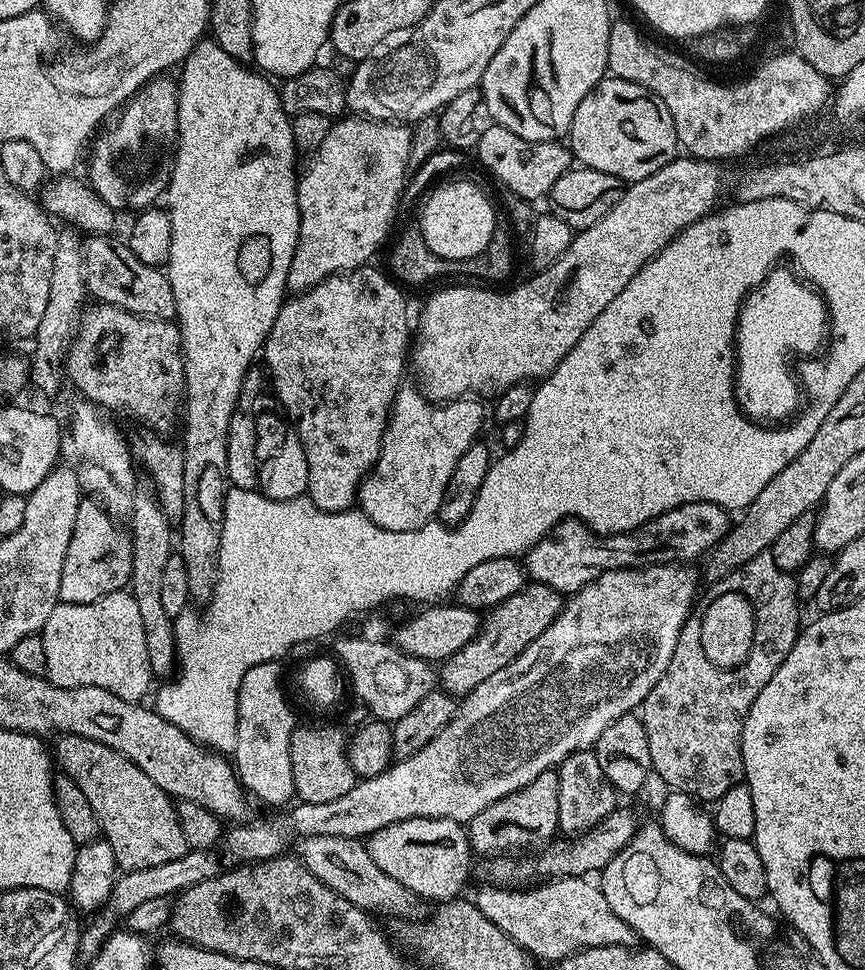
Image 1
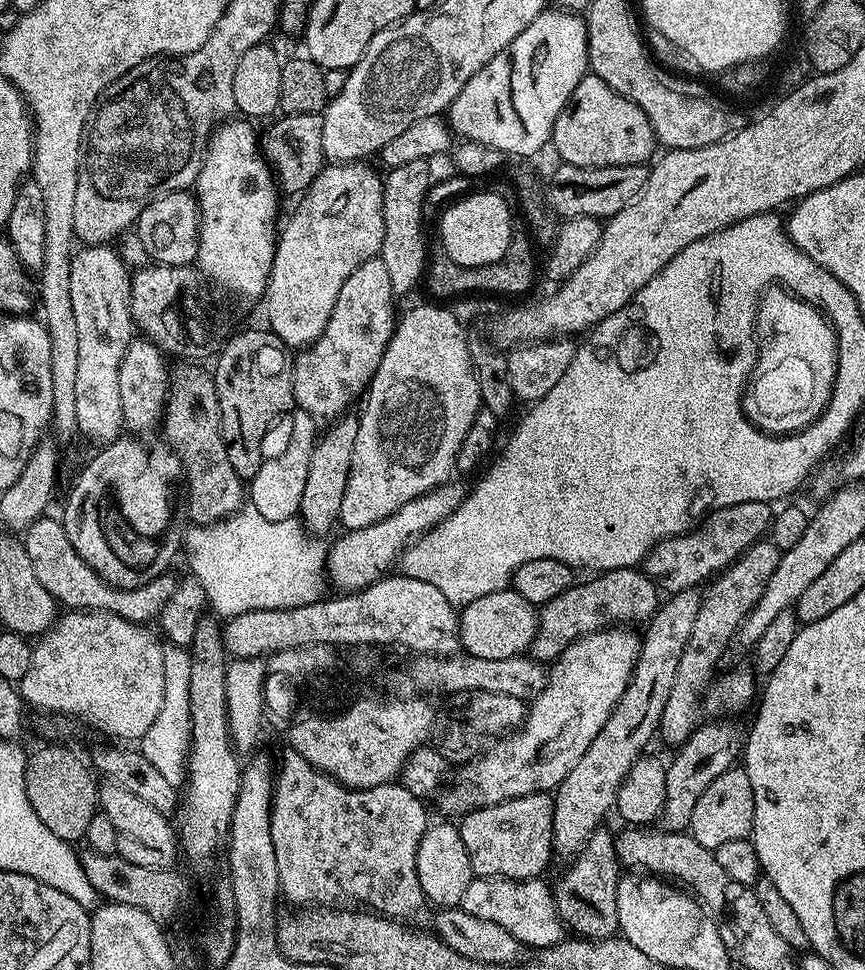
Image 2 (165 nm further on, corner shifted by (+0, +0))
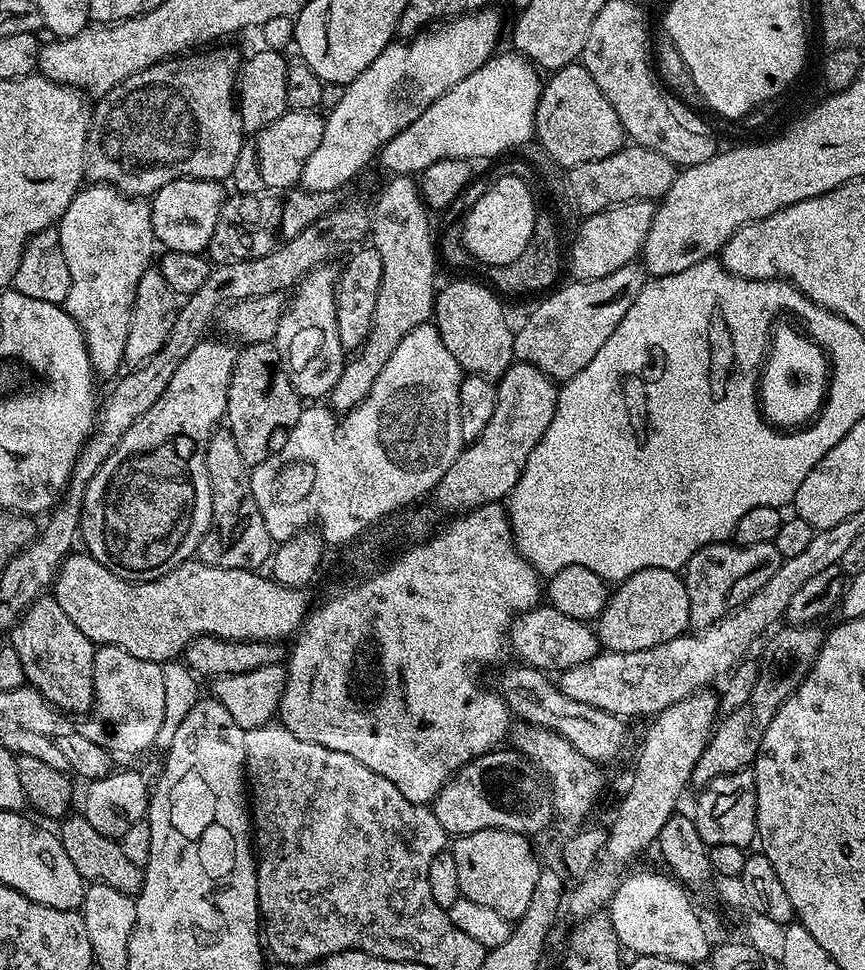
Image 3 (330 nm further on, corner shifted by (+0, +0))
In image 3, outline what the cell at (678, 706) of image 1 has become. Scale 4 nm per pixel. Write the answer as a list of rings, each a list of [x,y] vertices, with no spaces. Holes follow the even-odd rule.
[[[721,542],[702,546],[688,560],[683,569],[686,594],[690,594],[689,625],[693,629],[703,630],[716,624],[728,613],[751,598],[780,569],[782,557],[778,554],[775,543],[737,544]]]

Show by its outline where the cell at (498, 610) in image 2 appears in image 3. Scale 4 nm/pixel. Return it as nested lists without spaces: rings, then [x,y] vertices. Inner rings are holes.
[[[551,606],[531,608],[513,619],[510,648],[516,651],[521,665],[539,668],[548,674],[565,672],[570,666],[582,666],[582,662],[590,662],[601,651],[595,631],[585,621],[570,618],[570,614],[562,614],[562,610]]]

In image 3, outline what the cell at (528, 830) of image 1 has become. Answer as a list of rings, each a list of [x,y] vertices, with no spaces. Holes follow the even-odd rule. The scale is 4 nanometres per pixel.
[[[474,830],[474,834],[457,836],[451,841],[450,851],[458,870],[458,886],[463,899],[478,902],[478,906],[490,906],[509,922],[515,922],[526,914],[526,906],[530,906],[530,897],[534,895],[534,885],[542,871],[542,865],[536,861],[532,853],[533,841],[527,836],[510,830]]]

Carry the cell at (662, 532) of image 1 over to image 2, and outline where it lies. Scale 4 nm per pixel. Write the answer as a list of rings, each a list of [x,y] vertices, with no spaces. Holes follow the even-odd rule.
[[[738,502],[738,506],[710,512],[685,536],[661,540],[642,562],[642,570],[668,594],[703,585],[703,580],[711,581],[729,568],[750,545],[761,543],[771,529],[773,515],[769,502]]]

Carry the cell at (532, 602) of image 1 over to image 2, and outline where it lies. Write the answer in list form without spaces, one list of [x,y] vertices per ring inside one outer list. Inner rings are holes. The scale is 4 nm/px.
[[[639,567],[601,572],[592,579],[596,580],[588,580],[585,584],[573,583],[572,587],[567,588],[558,598],[542,605],[538,612],[536,637],[532,639],[530,649],[532,659],[552,662],[572,643],[592,632],[628,626],[631,625],[631,620],[643,625],[651,620],[662,600],[657,584]]]

